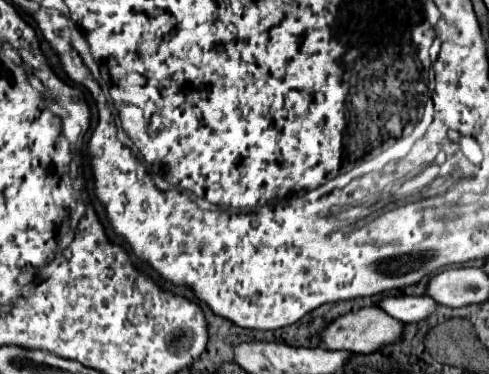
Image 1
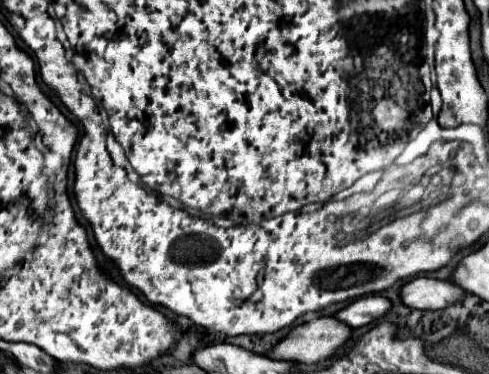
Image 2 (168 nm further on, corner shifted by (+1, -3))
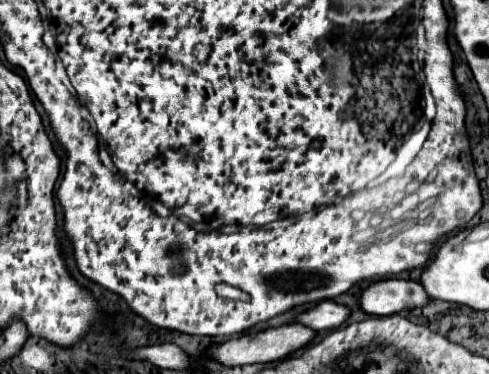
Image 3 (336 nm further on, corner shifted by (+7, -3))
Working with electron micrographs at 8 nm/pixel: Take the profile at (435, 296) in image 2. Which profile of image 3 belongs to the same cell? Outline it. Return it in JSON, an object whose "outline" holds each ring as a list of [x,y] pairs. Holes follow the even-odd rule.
{"outline":[[[381,280],[363,290],[361,308],[371,316],[399,314],[401,310],[413,310],[429,304],[429,296],[419,282],[413,280]]]}

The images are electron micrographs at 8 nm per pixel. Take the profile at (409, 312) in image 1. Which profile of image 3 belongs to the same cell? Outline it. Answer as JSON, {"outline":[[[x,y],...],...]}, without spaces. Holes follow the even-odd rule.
{"outline":[[[321,302],[315,308],[303,312],[301,316],[297,316],[295,322],[301,322],[317,332],[325,332],[325,330],[333,330],[333,328],[341,328],[341,324],[351,316],[351,310],[343,304],[335,304],[335,302]]]}

